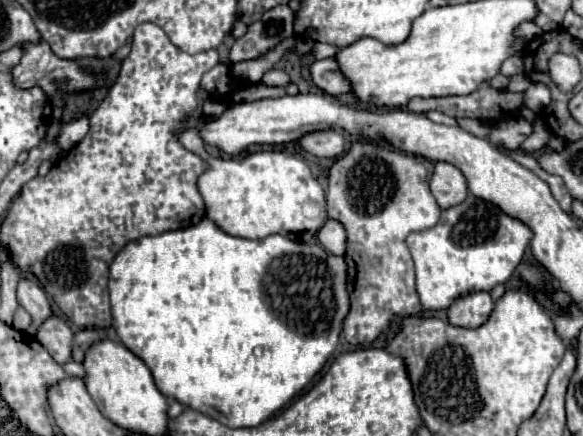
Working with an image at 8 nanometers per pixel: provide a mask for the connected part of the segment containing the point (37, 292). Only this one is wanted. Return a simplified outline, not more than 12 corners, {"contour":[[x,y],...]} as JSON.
{"contour":[[36,279],[18,283],[18,303],[32,315],[32,337],[54,315]]}

